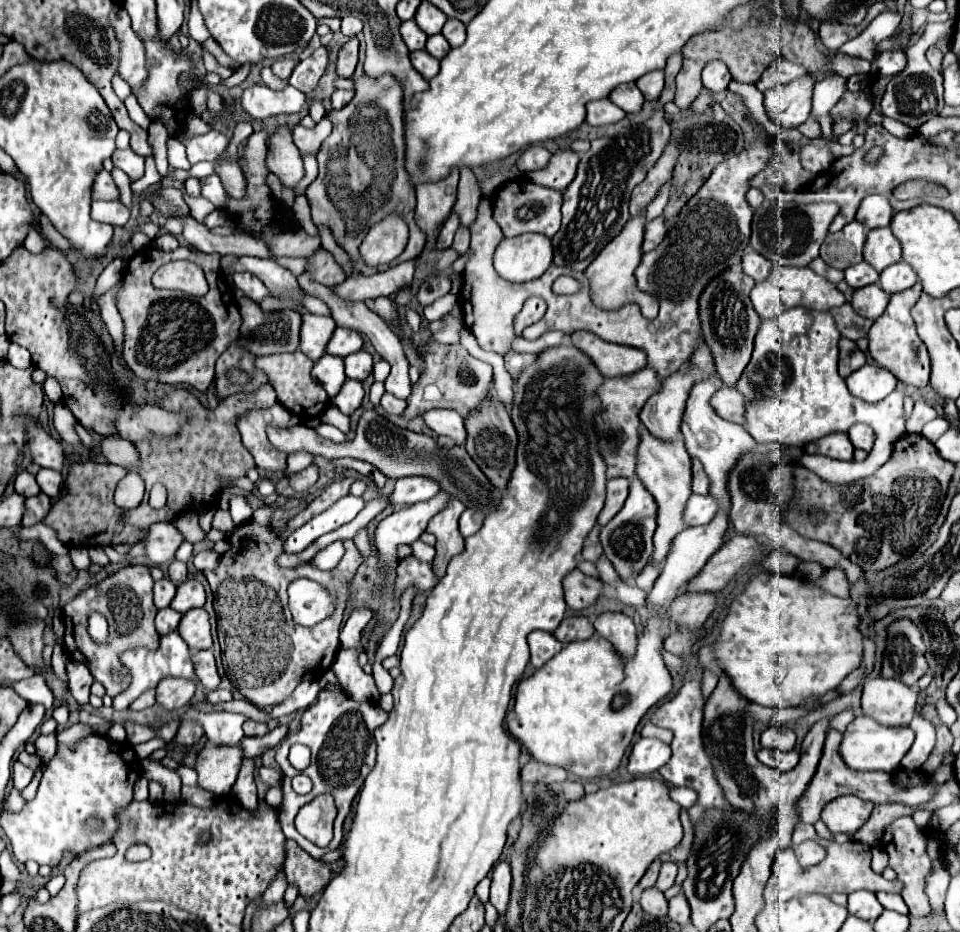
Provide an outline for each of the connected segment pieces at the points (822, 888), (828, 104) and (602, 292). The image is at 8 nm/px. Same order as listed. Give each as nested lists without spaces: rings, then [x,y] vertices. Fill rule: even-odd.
[[[798,823],[796,829],[794,829],[794,835],[792,835],[792,845],[786,847],[786,849],[780,849],[776,853],[776,859],[774,859],[774,865],[772,865],[772,877],[766,885],[766,897],[788,901],[794,895],[802,895],[802,893],[822,893],[822,895],[844,893],[844,895],[850,895],[858,889],[866,889],[866,891],[876,893],[876,897],[878,897],[878,901],[884,909],[892,909],[892,911],[898,911],[902,915],[908,915],[908,907],[906,907],[904,899],[898,895],[900,889],[902,889],[902,883],[900,881],[886,881],[882,875],[876,875],[870,869],[870,857],[872,857],[870,845],[864,845],[864,843],[858,843],[858,841],[848,841],[844,845],[838,845],[836,841],[824,841],[816,835],[814,825]],[[806,839],[812,839],[826,849],[826,857],[818,865],[802,867],[798,863],[798,857],[794,853],[794,845],[800,845]],[[884,891],[890,891],[890,893],[884,893]]]
[[[836,75],[836,77],[826,77],[814,85],[814,97],[812,97],[812,117],[830,117],[830,109],[842,99],[844,95],[844,83],[846,79]]]
[[[646,209],[640,211],[640,215],[630,217],[626,227],[608,243],[600,255],[590,263],[586,269],[586,277],[590,279],[590,291],[592,291],[592,301],[598,303],[602,309],[616,309],[626,303],[638,303],[642,307],[642,314],[647,319],[655,319],[658,315],[658,303],[650,295],[642,295],[636,289],[636,279],[634,279],[634,269],[640,265],[642,259],[642,241],[644,241],[644,231],[646,231]]]

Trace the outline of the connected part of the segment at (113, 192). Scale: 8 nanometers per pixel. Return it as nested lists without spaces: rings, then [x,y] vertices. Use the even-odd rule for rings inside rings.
[[[102,169],[102,171],[96,175],[96,179],[94,179],[92,199],[106,199],[106,201],[110,201],[110,199],[118,199],[118,197],[120,197],[120,195],[118,195],[116,183],[112,181],[110,173]]]

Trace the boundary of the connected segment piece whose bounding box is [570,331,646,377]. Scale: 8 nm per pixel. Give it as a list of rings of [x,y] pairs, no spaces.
[[[576,331],[570,337],[572,343],[596,363],[604,377],[624,377],[646,367],[646,353],[640,349],[606,343],[590,331]]]

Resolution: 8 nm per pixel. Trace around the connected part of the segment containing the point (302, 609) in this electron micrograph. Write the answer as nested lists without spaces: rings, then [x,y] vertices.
[[[294,579],[288,585],[288,606],[292,619],[302,627],[314,627],[336,607],[336,595],[312,579]]]

